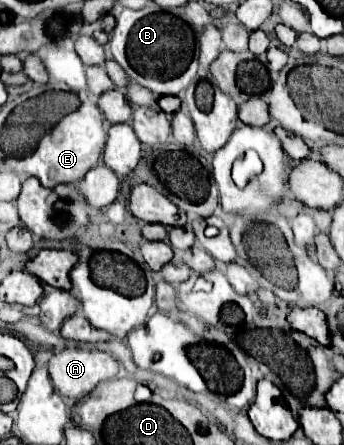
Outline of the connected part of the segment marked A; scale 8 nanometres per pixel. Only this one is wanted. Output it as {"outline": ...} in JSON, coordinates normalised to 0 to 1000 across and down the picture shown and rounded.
{"outline":[[[183,784],[142,811],[142,847],[160,874],[206,897],[265,883],[294,856],[340,843],[340,811],[299,789]]]}

